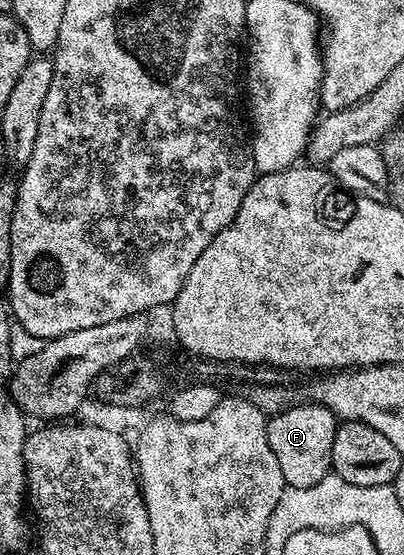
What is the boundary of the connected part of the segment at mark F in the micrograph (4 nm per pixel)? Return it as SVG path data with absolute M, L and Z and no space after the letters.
M296 402L276 415L268 416L268 441L270 450L274 450L274 458L278 458L278 466L282 469L282 478L290 488L305 488L322 482L332 472L332 451L334 450L334 434L338 427L337 416L320 404Z

